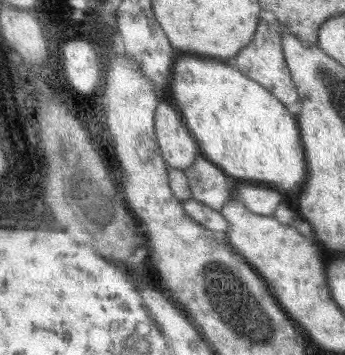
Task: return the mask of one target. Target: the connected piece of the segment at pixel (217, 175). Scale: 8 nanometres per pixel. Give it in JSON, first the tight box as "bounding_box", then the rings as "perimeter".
{"bounding_box":[184,155,237,211],"perimeter":[[[202,155],[184,173],[193,190],[193,198],[213,210],[220,211],[227,202],[237,198],[235,180]]]}

